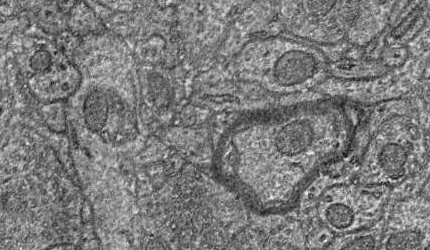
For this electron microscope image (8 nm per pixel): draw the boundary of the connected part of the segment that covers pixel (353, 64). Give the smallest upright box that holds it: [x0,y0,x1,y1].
[328,58,390,79]

